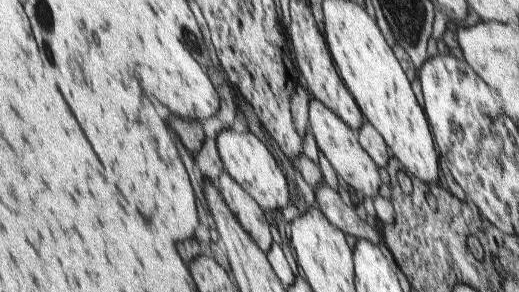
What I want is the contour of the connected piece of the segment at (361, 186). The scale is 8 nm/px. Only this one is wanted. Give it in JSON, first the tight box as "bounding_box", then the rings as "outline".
{"bounding_box":[309,98,380,198],"outline":[[[311,98],[309,103],[309,122],[318,148],[324,153],[336,173],[348,185],[356,189],[362,197],[375,198],[378,195],[378,187],[380,187],[378,166],[372,161],[372,157],[362,149],[358,141],[358,133],[350,129],[327,104],[316,98]]]}

